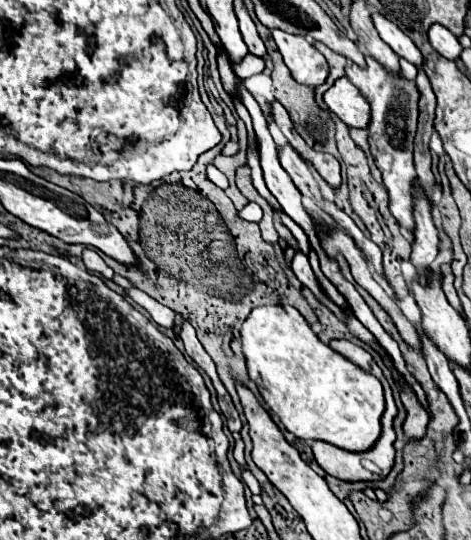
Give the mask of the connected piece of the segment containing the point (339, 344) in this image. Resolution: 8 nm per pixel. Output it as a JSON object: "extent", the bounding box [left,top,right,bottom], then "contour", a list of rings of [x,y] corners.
{"extent":[329,339,387,386],"contour":[[[335,339],[335,341],[329,343],[329,347],[331,347],[333,351],[337,351],[337,353],[341,353],[343,357],[347,357],[349,361],[353,361],[355,365],[359,365],[359,367],[363,367],[363,369],[375,373],[375,377],[381,381],[382,386],[383,381],[387,381],[385,375],[383,375],[383,371],[379,369],[379,365],[375,363],[375,359],[371,357],[371,353],[365,351],[363,347],[355,345],[355,343],[351,343],[351,341],[345,341],[345,339]]]}

